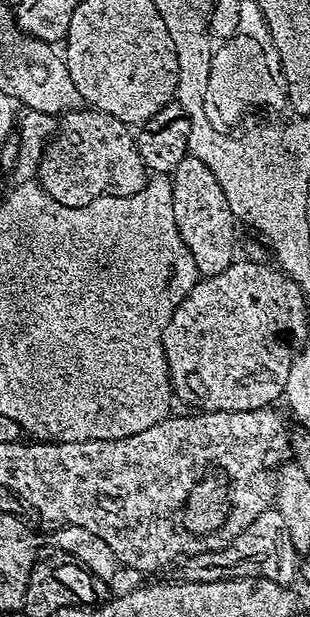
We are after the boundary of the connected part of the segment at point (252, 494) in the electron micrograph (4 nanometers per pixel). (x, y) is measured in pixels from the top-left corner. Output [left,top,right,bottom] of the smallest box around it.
[89,408,291,574]

